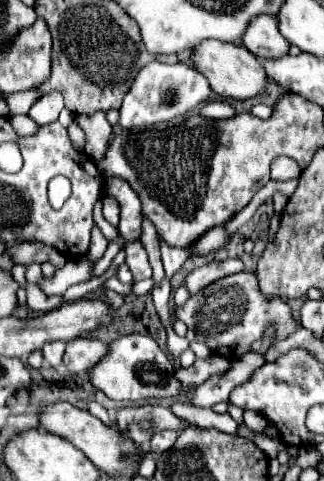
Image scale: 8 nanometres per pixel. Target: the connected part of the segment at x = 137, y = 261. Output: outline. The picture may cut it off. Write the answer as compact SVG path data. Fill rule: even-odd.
M133 241L133 243L125 245L125 251L127 251L127 265L133 273L133 279L135 281L149 279L151 277L151 265L149 265L145 247L139 241Z

